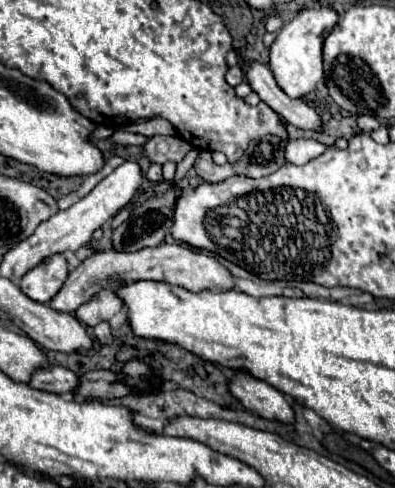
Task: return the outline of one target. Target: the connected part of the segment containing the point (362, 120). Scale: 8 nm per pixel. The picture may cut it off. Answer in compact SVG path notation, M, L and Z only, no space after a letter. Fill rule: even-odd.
M359 115L357 125L359 125L359 129L363 133L371 133L371 131L375 131L379 127L379 121L375 117L369 117L369 115Z

